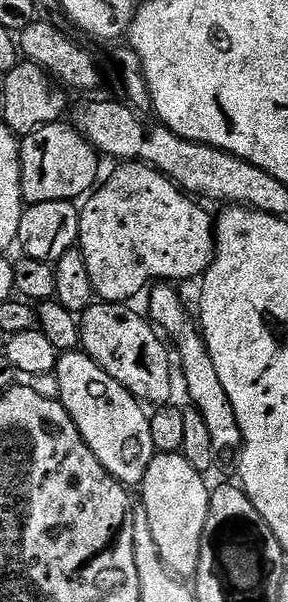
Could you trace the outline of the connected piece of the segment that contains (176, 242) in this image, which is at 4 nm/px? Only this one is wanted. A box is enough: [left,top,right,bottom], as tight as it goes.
[77,160,214,304]

